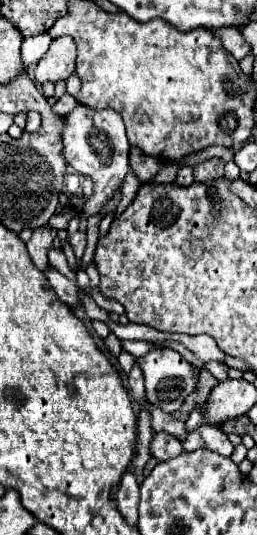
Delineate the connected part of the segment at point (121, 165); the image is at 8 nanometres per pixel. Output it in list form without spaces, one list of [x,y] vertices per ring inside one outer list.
[[[78,104],[66,116],[64,158],[78,174],[82,174],[82,176],[86,176],[94,182],[92,194],[84,200],[84,206],[82,206],[82,216],[84,218],[100,214],[102,206],[116,194],[116,190],[120,188],[126,172],[130,170],[128,154],[130,154],[130,144],[128,144],[128,138],[126,138],[124,122],[114,110],[110,110],[110,108],[92,110],[88,106]]]

